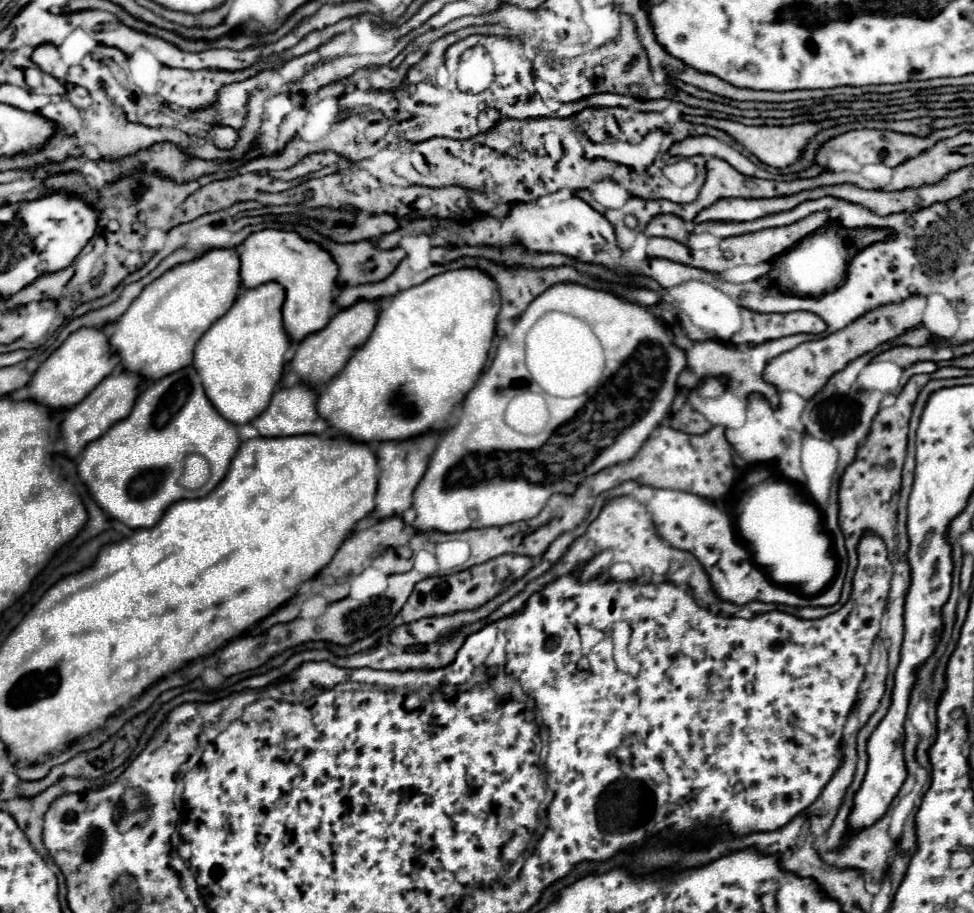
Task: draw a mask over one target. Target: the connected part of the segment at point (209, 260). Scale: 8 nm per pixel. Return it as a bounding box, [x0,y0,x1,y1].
[103,248,241,380]

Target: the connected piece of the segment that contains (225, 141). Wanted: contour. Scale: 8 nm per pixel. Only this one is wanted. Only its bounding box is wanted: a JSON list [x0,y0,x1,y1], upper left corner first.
[209,128,237,148]

